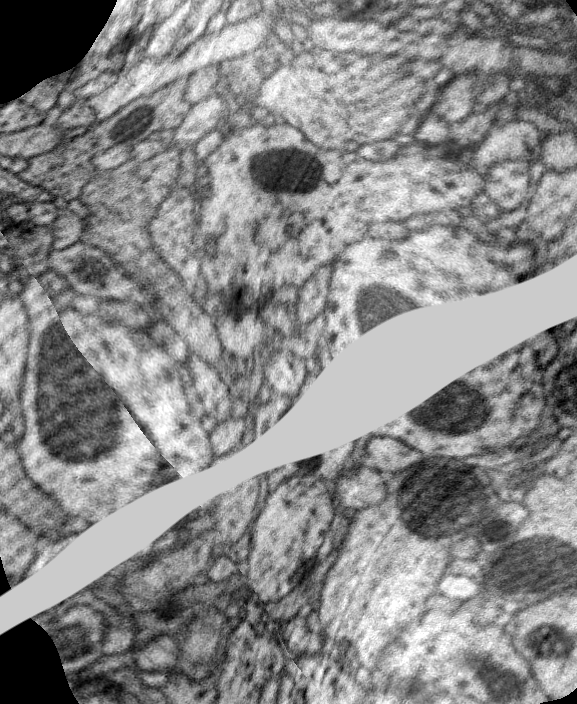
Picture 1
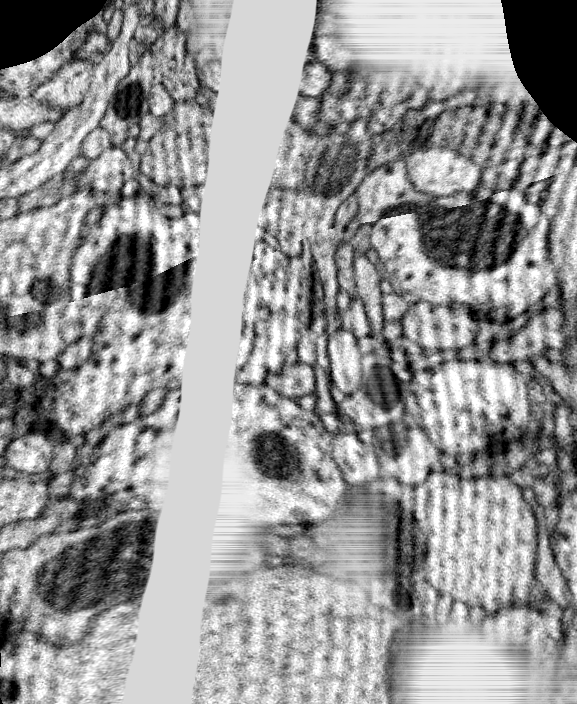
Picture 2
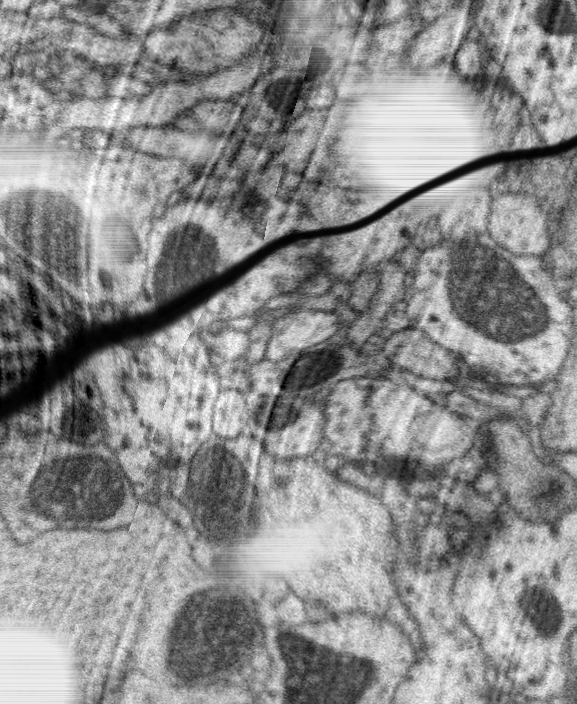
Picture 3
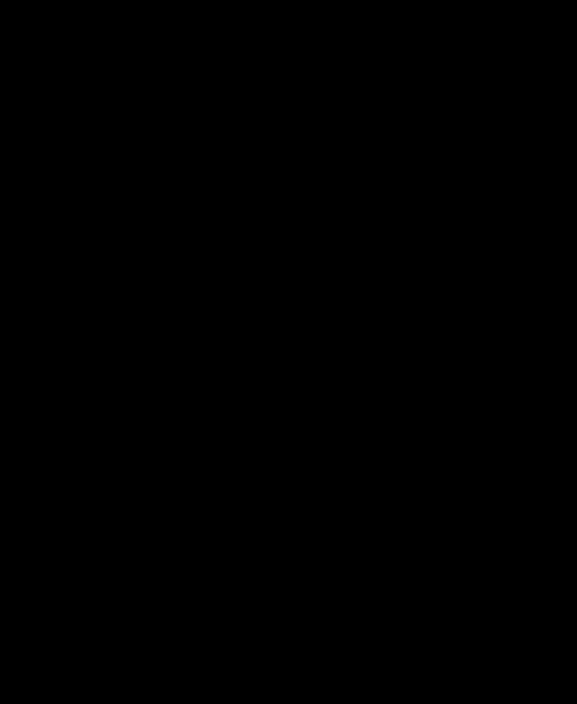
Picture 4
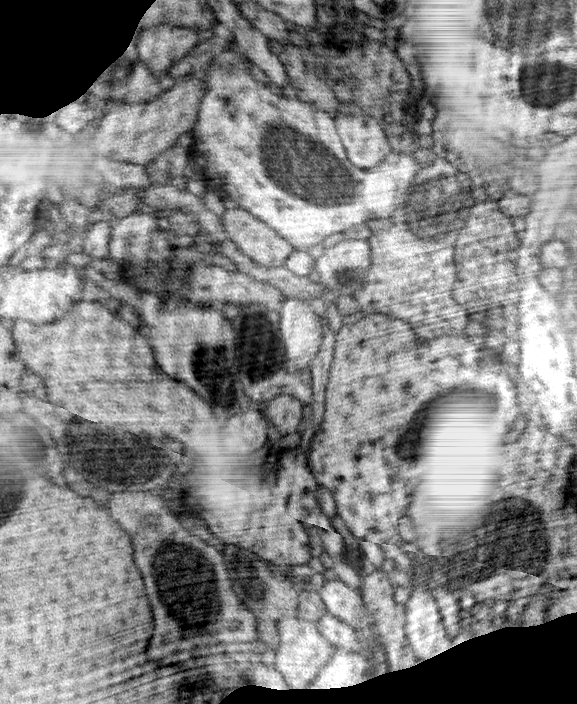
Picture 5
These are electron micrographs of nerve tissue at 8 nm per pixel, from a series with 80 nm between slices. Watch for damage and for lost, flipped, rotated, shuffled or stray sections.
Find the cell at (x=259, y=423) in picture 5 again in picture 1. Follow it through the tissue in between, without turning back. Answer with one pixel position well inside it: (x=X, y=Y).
(x=392, y=457)

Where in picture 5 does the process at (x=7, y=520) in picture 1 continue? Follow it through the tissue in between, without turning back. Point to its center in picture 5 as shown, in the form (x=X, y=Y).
(x=162, y=46)

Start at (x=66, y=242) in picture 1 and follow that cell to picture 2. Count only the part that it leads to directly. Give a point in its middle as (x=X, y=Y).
(x=170, y=58)

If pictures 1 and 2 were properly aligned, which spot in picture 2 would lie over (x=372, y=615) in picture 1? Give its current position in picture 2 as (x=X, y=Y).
(x=510, y=576)

